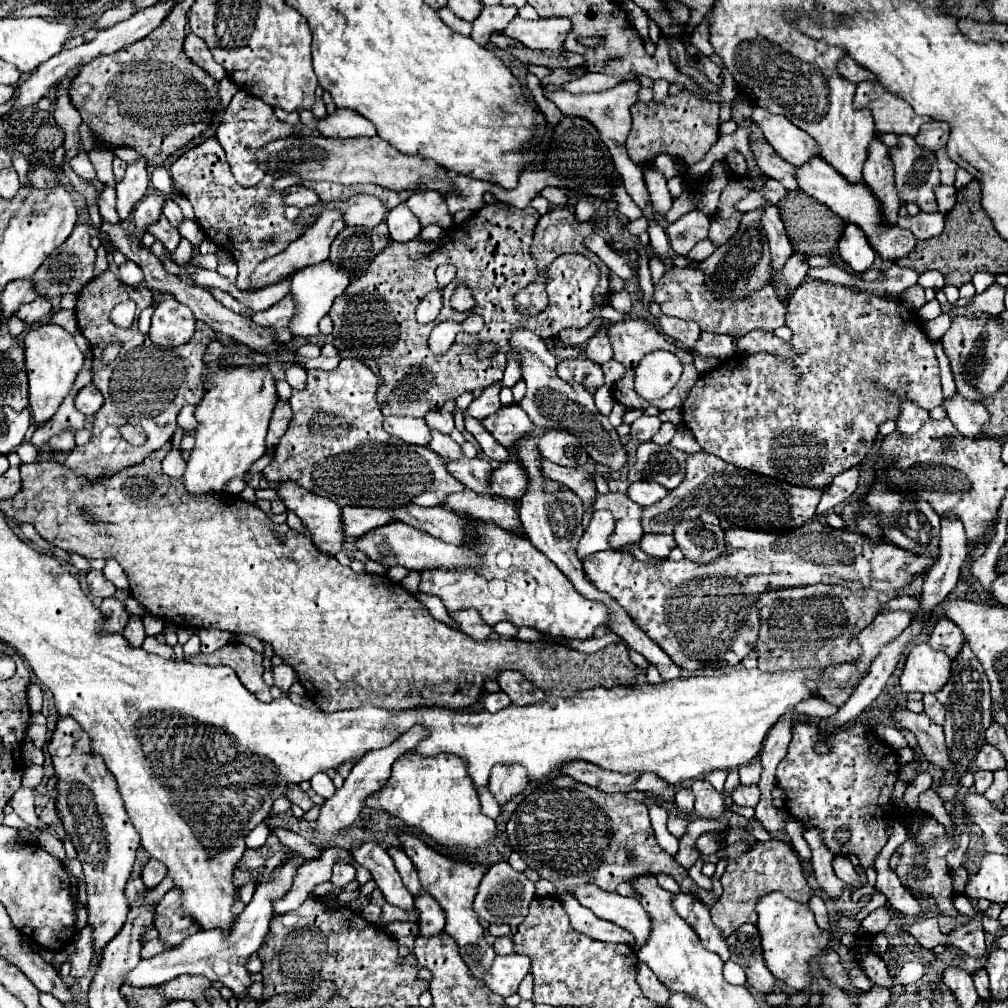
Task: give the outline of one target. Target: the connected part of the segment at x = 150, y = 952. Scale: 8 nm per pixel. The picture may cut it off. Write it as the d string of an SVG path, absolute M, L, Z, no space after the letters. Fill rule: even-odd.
M159 938L152 939L143 945L143 949L141 949L141 958L149 959L165 951L165 949L167 949L167 947L161 943Z

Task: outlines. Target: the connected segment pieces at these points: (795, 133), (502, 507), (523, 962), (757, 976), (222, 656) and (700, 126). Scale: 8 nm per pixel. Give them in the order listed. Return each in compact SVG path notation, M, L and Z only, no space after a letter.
M753 107L751 117L761 125L767 143L771 143L777 155L795 167L809 163L813 157L819 157L819 145L783 115L773 115L761 107Z
M463 489L448 495L443 506L455 513L467 513L473 519L495 523L505 531L517 531L517 527L521 527L519 513L511 499L483 497L471 489Z
M513 953L505 957L495 957L493 967L485 973L485 985L493 993L501 997L509 997L517 993L517 987L523 981L523 977L529 973L529 969L531 969L531 961L525 955Z
M745 923L737 931L733 931L727 937L727 945L731 951L731 961L741 965L747 973L747 983L755 987L759 993L771 993L775 987L775 977L767 969L763 961L763 949L761 949L761 937L755 925Z
M227 643L225 647L205 655L193 655L191 657L193 663L207 663L207 665L229 665L237 677L241 679L241 683L261 701L269 703L271 701L271 693L269 687L263 681L263 655L253 651L251 647L243 645L243 643Z
M683 89L679 95L667 97L663 103L641 103L631 107L633 127L627 137L627 153L639 167L655 161L657 155L667 153L679 159L683 165L693 167L719 139L719 105L697 97L695 93Z

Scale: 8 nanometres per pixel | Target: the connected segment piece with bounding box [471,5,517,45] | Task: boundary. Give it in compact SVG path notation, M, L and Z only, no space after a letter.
M493 5L493 7L485 7L481 11L481 15L473 21L473 33L471 37L481 43L487 45L493 33L501 33L505 31L507 23L517 15L515 7L505 7L505 5Z

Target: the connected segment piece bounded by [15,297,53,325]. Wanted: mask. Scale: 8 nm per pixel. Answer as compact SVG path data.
M37 297L35 301L31 301L31 303L23 305L23 307L19 307L19 311L17 311L15 315L17 315L25 325L31 325L31 323L43 319L45 315L49 315L51 309L53 309L53 307L51 307L51 303L49 303L45 297Z

